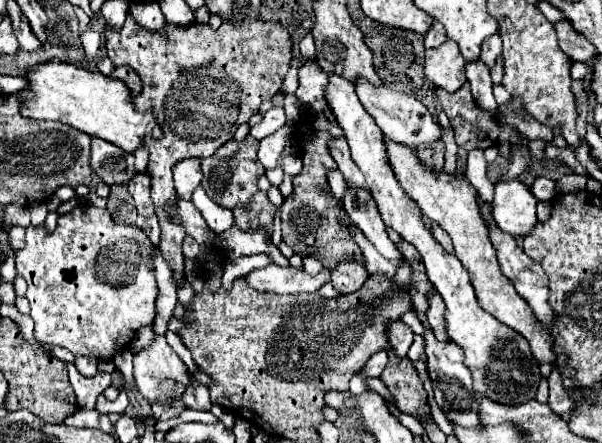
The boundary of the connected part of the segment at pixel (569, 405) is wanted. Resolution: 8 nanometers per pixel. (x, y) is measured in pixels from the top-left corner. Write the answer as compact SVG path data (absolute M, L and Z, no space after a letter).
M556 367L552 369L552 373L548 377L548 383L550 383L550 401L548 401L548 405L552 407L554 413L568 415L568 411L572 411L576 407L576 401L568 393L568 389L562 381L562 375L560 375L560 371L556 371Z

